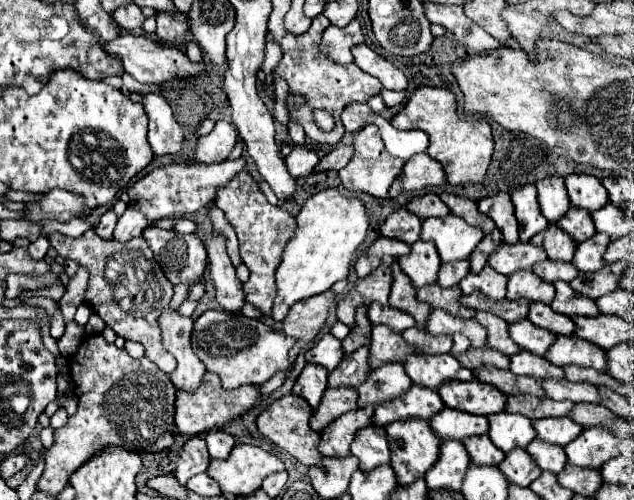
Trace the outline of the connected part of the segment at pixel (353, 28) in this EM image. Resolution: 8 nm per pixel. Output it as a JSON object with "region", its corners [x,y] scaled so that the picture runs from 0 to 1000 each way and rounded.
{"region":[[[555,40],[549,52],[543,56],[530,56],[530,52],[517,52],[508,68],[508,84],[505,84],[505,104],[511,112],[517,112],[524,124],[530,128],[555,128],[558,112],[555,112],[555,92],[571,88],[574,72],[571,72],[571,56],[565,48],[565,40]]]}

